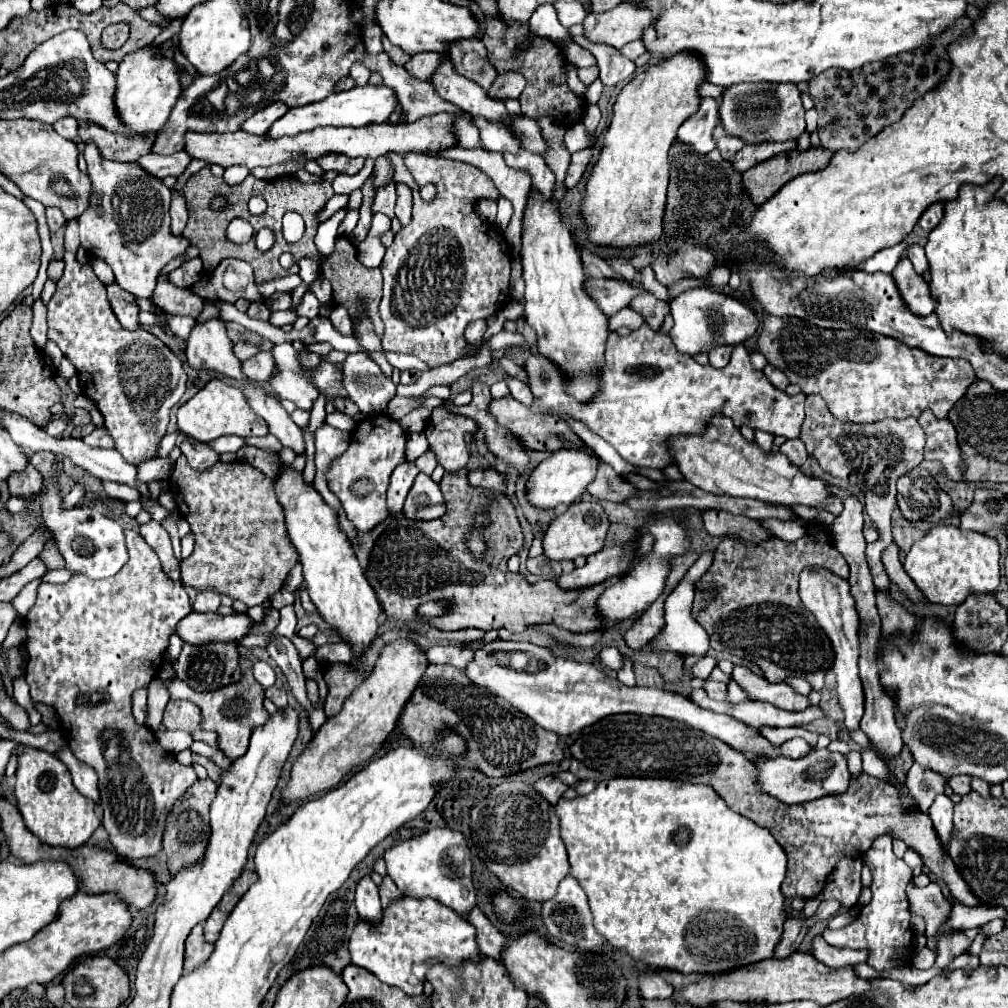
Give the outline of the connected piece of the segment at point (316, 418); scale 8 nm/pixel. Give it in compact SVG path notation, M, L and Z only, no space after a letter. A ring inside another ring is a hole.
M319 393L317 401L313 403L313 409L311 409L311 421L309 421L309 431L315 431L323 421L325 421L325 403L327 403L326 396Z

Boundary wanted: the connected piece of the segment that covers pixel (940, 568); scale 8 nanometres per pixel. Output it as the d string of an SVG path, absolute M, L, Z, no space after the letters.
M937 525L923 539L913 543L903 567L929 601L959 605L971 593L997 589L999 545L989 535L977 531L965 531L955 525Z

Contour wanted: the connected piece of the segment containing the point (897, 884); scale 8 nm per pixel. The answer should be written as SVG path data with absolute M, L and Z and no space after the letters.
M891 835L877 837L865 855L867 867L871 869L871 875L873 875L871 903L861 909L859 917L851 925L837 929L837 931L827 927L821 933L821 937L837 949L847 949L847 947L849 949L867 949L869 951L867 965L871 965L879 973L907 967L911 961L911 949L913 949L913 929L909 923L911 913L909 913L909 901L905 895L907 881L911 879L911 869L907 869L905 861L901 861L893 855L891 841L893 841Z

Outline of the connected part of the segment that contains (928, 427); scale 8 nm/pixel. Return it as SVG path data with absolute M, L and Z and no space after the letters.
M923 411L919 423L927 435L925 443L925 459L941 461L945 473L953 481L961 481L961 457L957 445L957 433L949 419L937 419L931 411Z

